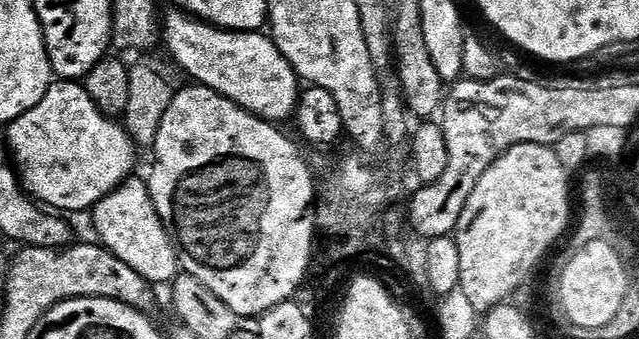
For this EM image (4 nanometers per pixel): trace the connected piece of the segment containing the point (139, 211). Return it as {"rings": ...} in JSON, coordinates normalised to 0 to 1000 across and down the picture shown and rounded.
{"rings":[[[203,519],[182,549],[142,622],[146,667],[152,676],[156,723],[172,737],[192,779],[211,791],[218,814],[230,829],[250,838],[269,835],[280,805],[277,737],[271,726],[271,705],[264,699],[264,676],[255,661],[243,602],[236,590],[233,540],[225,522]]]}

